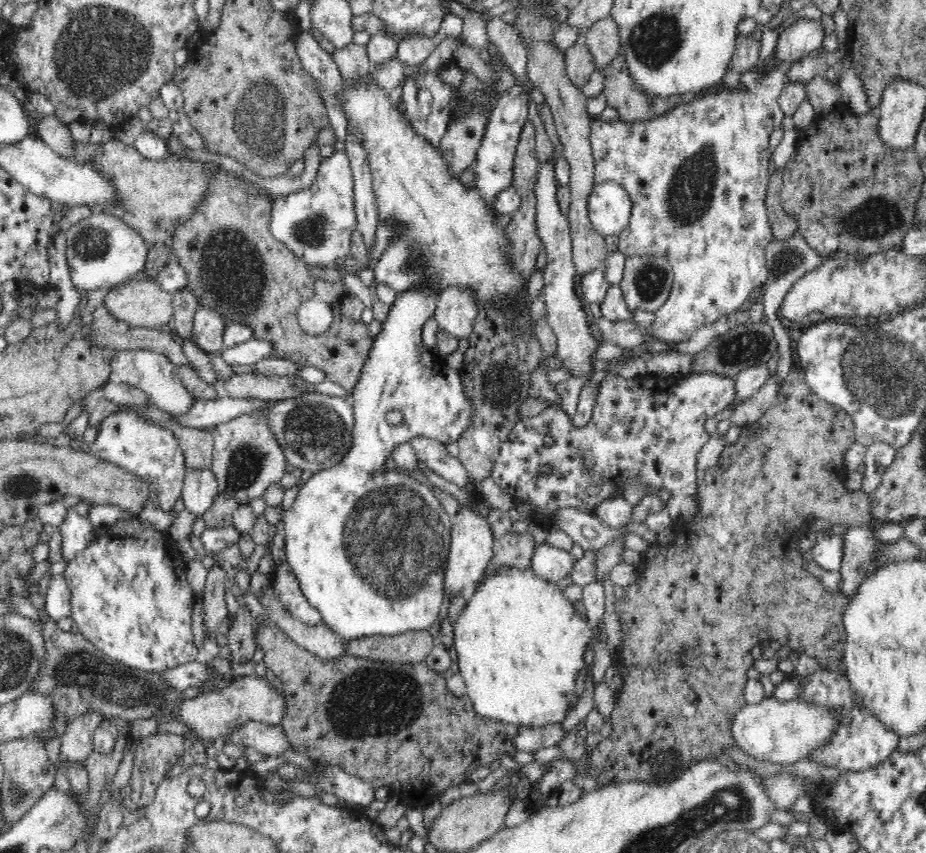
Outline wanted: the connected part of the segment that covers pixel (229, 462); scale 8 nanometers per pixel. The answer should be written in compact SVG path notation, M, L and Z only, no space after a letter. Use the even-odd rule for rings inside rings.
M256 408L252 412L216 426L213 437L213 461L210 470L216 476L218 490L241 504L260 498L264 490L283 478L288 463L275 432L271 430L271 408Z

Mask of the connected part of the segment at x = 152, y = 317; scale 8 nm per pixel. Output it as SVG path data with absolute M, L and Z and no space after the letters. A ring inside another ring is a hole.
M152 280L132 282L112 289L104 299L103 308L118 320L123 320L130 327L148 329L170 328L173 316L173 294L162 290L162 287Z

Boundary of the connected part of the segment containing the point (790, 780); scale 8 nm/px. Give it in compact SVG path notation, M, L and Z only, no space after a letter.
M786 773L772 775L764 780L764 790L772 798L776 810L787 810L794 805L794 801L799 796L812 796L815 789L811 793L805 794L802 781L803 779Z

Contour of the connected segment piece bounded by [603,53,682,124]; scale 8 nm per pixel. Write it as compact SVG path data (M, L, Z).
M622 53L605 68L603 93L607 103L619 112L619 120L624 124L636 124L658 118L676 103L682 102L682 97L645 96L636 84L633 84L625 65Z

